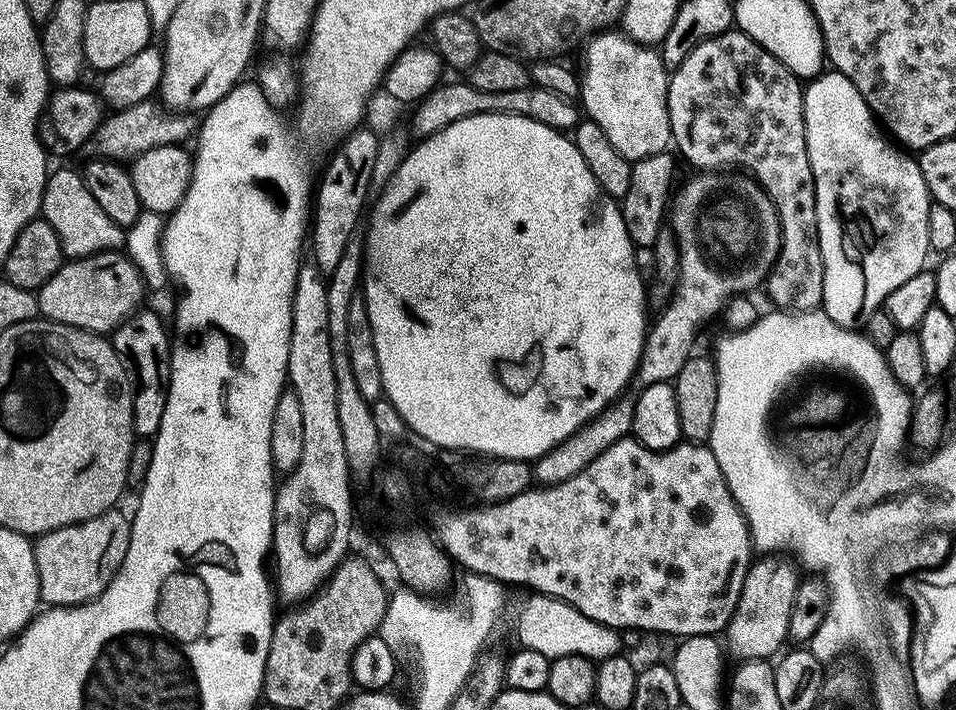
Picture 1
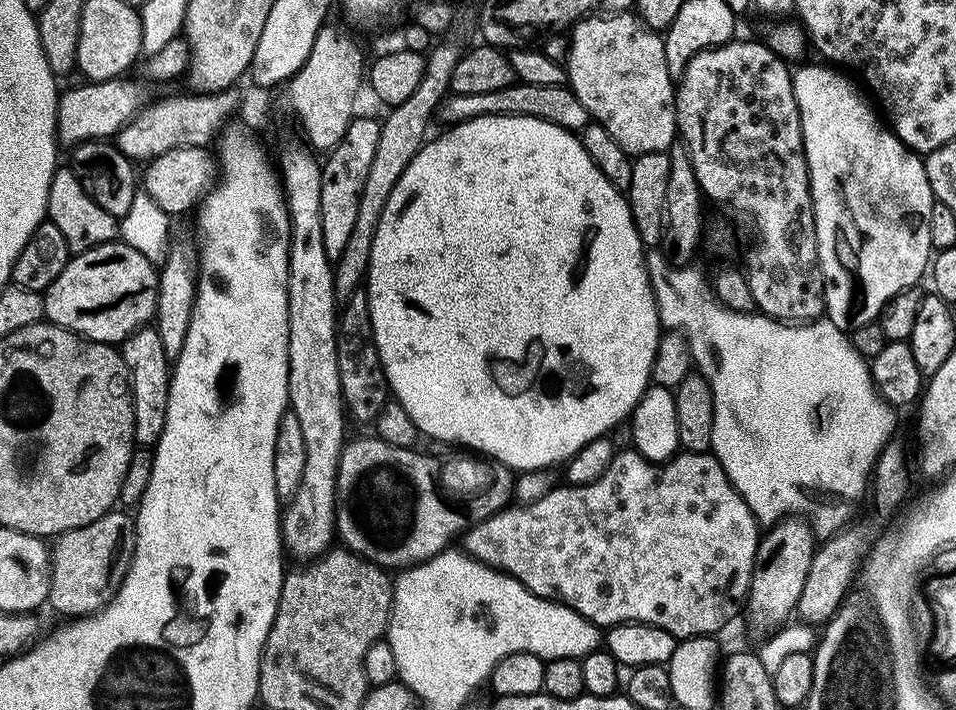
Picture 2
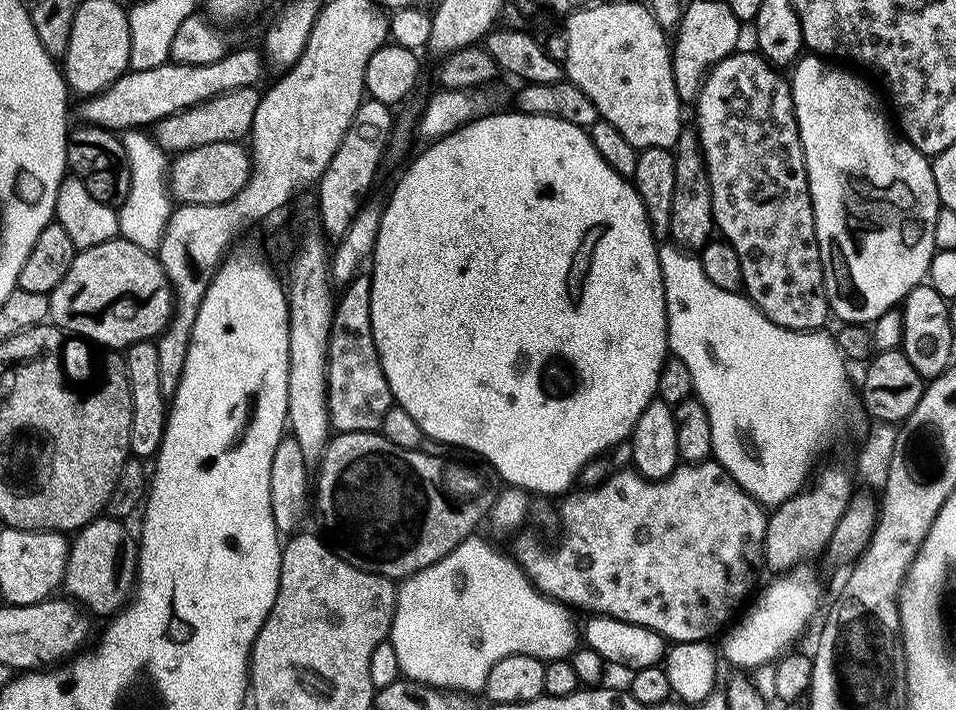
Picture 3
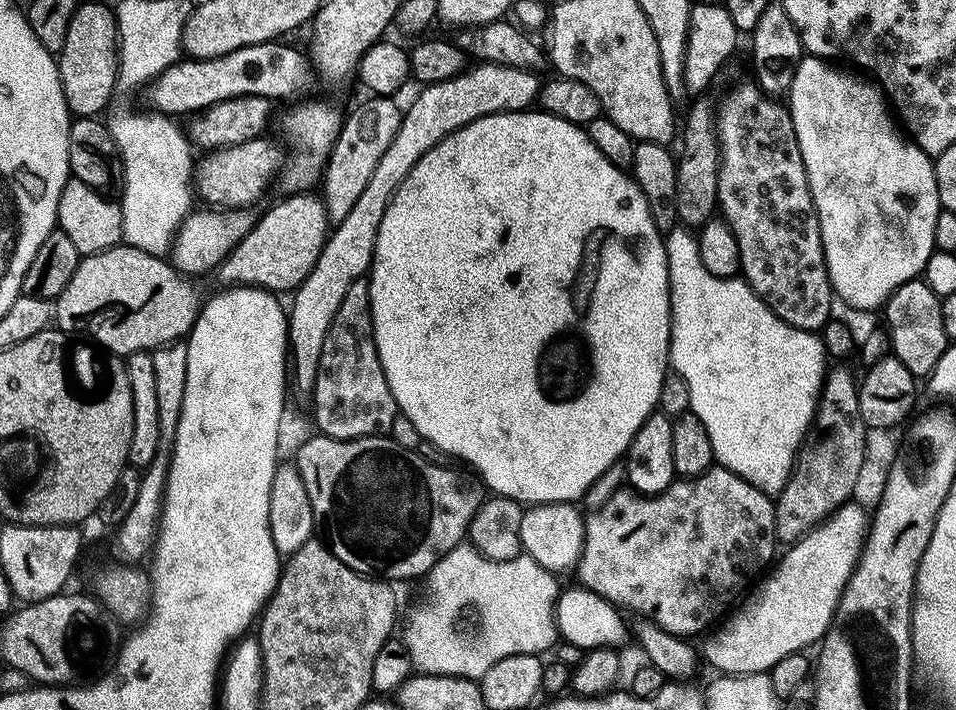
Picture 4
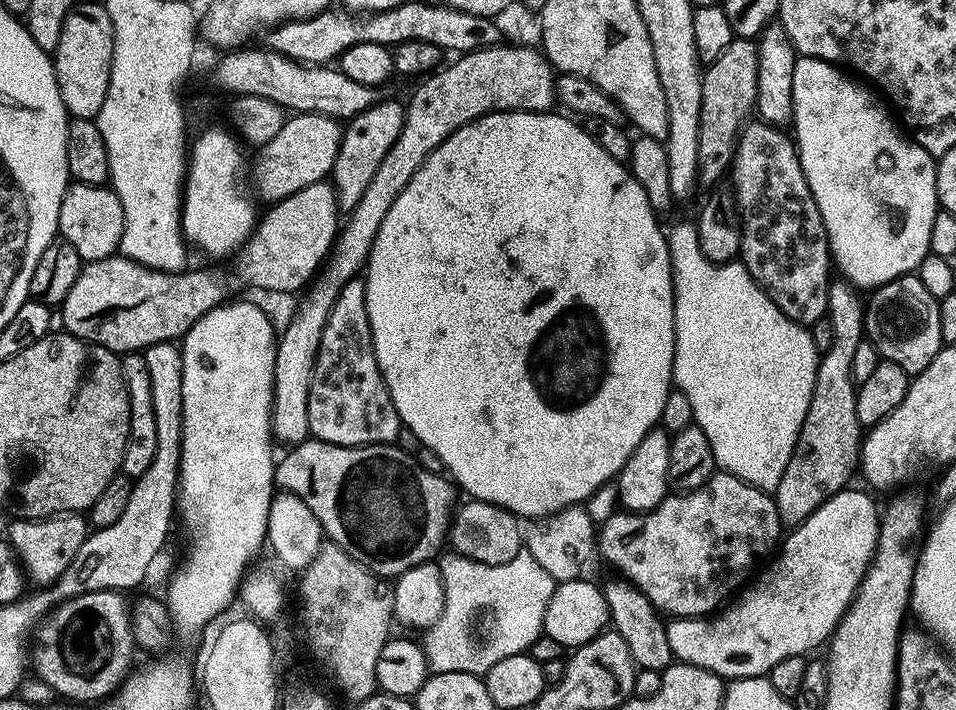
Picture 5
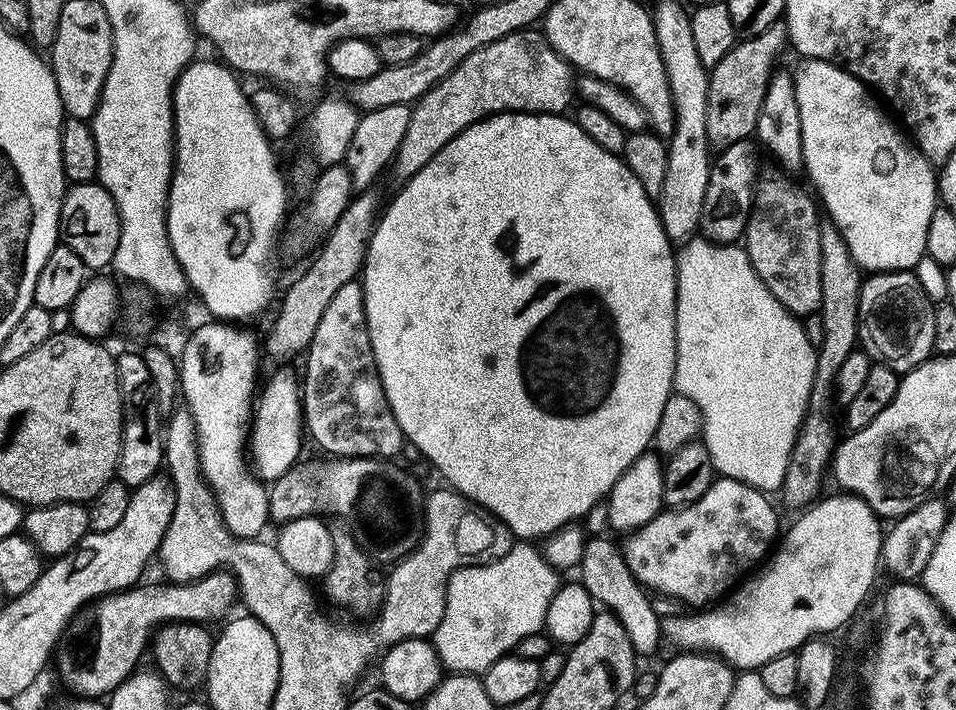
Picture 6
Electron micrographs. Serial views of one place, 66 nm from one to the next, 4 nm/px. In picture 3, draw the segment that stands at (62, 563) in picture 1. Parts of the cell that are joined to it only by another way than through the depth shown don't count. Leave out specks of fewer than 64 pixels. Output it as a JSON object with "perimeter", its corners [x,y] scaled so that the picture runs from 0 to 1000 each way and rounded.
{"perimeter":[[[101,730],[74,756],[66,832],[97,869],[116,870],[134,849],[142,821],[144,766],[128,732]]]}

